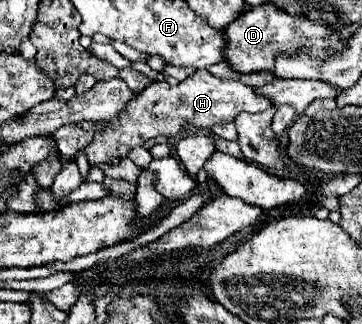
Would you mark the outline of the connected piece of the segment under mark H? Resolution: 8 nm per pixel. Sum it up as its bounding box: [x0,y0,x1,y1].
[83,70,271,166]

